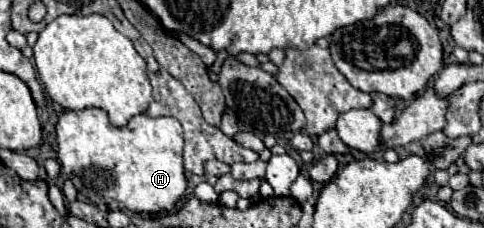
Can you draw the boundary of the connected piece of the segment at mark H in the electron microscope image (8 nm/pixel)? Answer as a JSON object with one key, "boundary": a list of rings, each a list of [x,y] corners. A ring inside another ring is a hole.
{"boundary":[[[100,108],[66,110],[56,124],[58,162],[62,172],[72,180],[78,194],[88,196],[90,188],[106,200],[118,200],[132,212],[162,212],[172,210],[186,190],[186,176],[182,166],[182,126],[176,118],[150,118],[146,114],[134,116],[124,128],[112,128],[108,114]]]}

